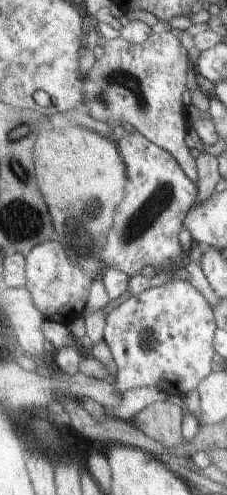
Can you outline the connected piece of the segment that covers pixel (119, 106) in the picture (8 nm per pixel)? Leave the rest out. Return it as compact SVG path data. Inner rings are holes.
M173 29L156 33L142 44L131 43L122 35L108 40L105 55L86 78L85 95L89 101L86 110L93 118L113 128L130 122L149 139L176 155L181 167L201 187L199 161L193 157L193 148L187 143L190 121L185 113L185 93L191 87L191 65L189 49L183 45L179 32Z

